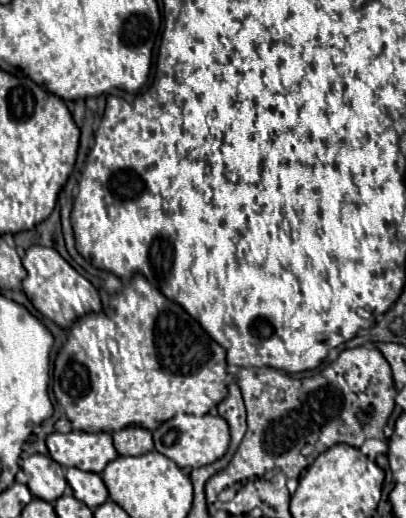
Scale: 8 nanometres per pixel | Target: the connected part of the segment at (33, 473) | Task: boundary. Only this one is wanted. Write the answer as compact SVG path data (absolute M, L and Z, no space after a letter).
M31 454L23 460L21 468L29 476L27 486L31 494L45 502L55 502L67 488L65 472L51 456Z

